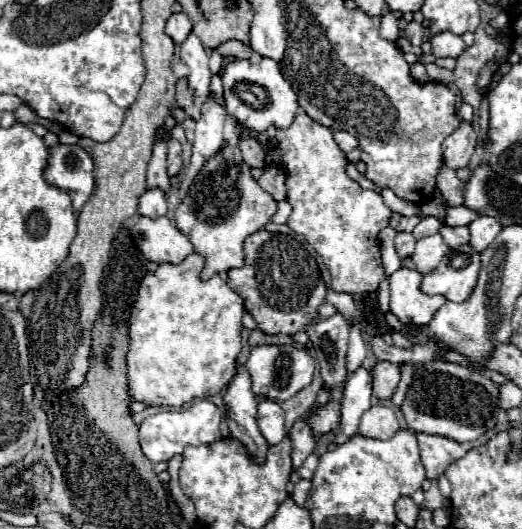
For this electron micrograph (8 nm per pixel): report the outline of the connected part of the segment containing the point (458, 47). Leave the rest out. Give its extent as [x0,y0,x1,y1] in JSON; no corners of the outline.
[432,32,466,58]

